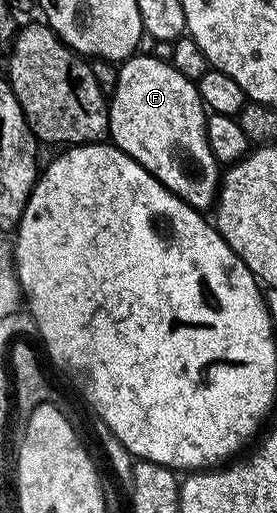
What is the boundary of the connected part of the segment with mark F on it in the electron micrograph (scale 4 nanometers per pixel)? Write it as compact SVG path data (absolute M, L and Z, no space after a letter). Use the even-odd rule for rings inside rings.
M134 55L120 62L117 70L118 79L114 91L108 98L109 131L108 140L117 148L135 159L146 171L163 183L179 199L183 199L192 209L198 211L212 210L217 199L219 188L219 163L211 155L207 143L205 118L207 110L197 90L197 82L179 75L168 60L157 57Z

